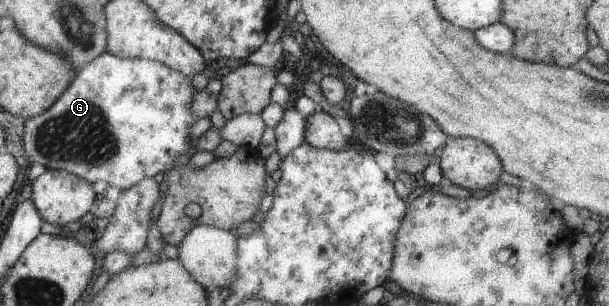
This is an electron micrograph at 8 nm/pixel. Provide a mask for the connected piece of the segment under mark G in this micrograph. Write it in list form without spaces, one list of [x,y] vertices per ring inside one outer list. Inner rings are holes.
[[[103,52],[97,55],[91,62],[79,66],[75,70],[75,74],[67,88],[49,110],[45,110],[39,116],[26,119],[24,126],[24,142],[26,144],[26,153],[30,158],[42,164],[46,169],[57,169],[58,171],[65,171],[73,173],[79,178],[85,179],[87,182],[97,182],[103,180],[109,186],[117,186],[119,190],[131,189],[144,178],[153,177],[157,172],[165,172],[172,168],[173,160],[180,154],[192,153],[194,149],[195,140],[189,138],[189,127],[195,120],[196,116],[190,111],[193,98],[196,92],[194,91],[192,82],[179,71],[173,70],[172,67],[167,66],[159,61],[154,61],[146,58],[119,58],[115,55]]]

